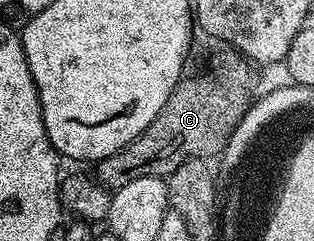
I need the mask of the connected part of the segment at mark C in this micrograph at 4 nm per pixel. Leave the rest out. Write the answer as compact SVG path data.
M224 50L221 56L213 58L208 72L181 79L170 98L166 98L166 106L158 110L158 118L154 118L154 122L150 122L150 126L146 126L138 138L122 146L122 150L95 161L95 179L105 188L115 190L126 186L126 182L134 182L134 178L166 178L172 172L173 165L160 164L163 160L179 162L199 156L219 157L228 139L234 134L235 127L242 122L243 116L253 104L252 71L253 65L239 52Z

